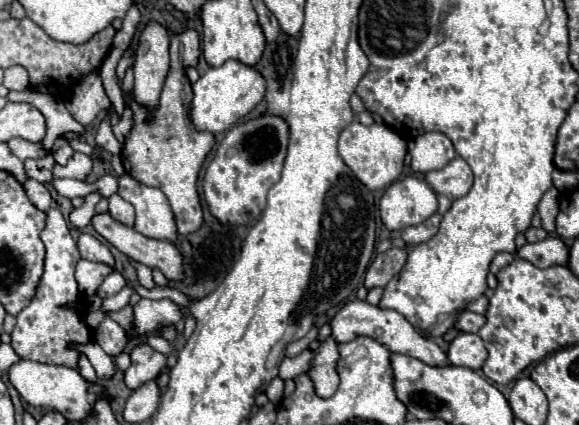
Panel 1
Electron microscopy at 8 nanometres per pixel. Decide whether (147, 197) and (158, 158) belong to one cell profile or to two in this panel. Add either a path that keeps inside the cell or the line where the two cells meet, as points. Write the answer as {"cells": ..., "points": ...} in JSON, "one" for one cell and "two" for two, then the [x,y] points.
{"cells":"two","points":[[125,173],[128,173],[134,180],[144,184],[144,186],[159,188],[164,192],[174,211],[180,236]]}

